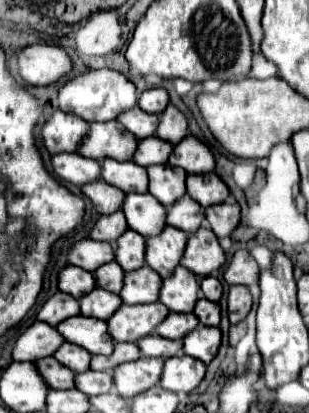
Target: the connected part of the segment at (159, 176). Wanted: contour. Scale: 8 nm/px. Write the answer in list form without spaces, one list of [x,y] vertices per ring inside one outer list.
[[[149,165],[147,175],[149,175],[147,191],[157,201],[161,201],[161,205],[169,207],[175,203],[175,199],[185,195],[187,173],[183,169],[177,169],[171,165]]]

